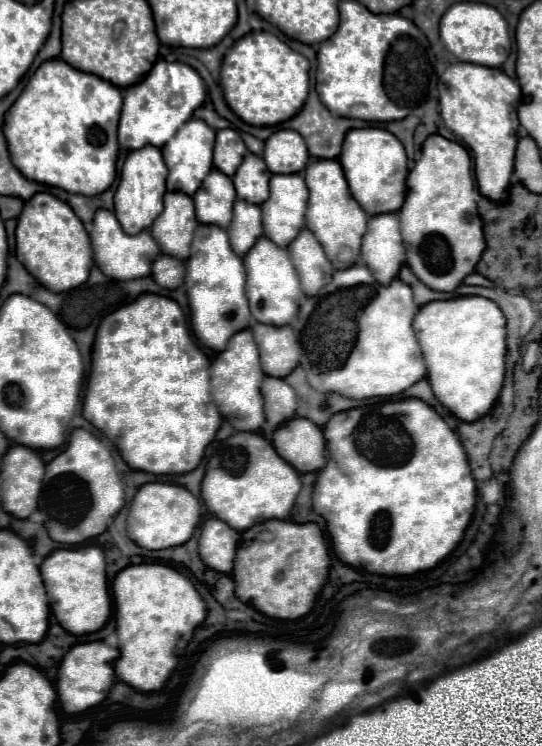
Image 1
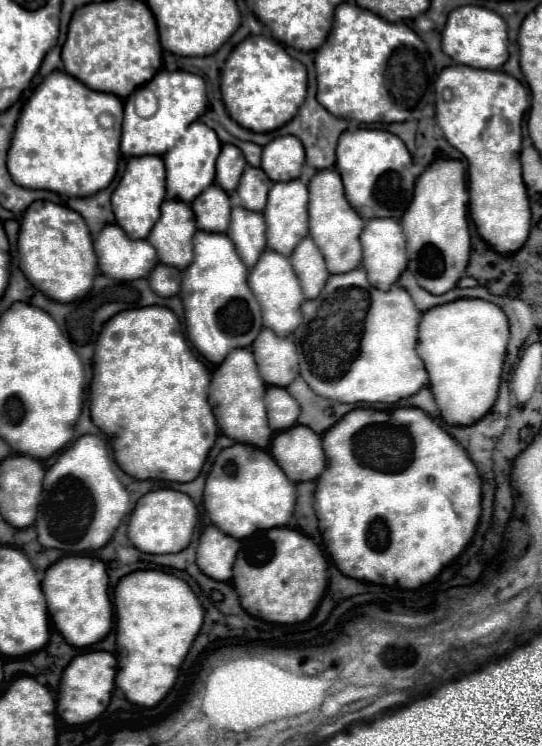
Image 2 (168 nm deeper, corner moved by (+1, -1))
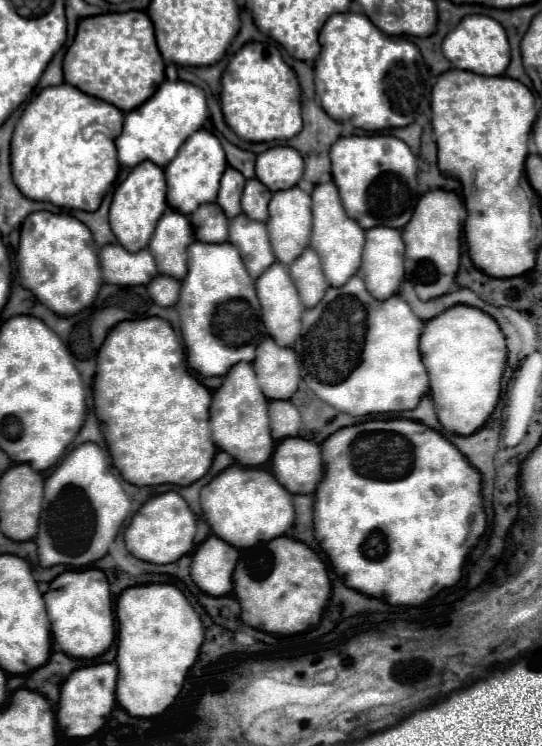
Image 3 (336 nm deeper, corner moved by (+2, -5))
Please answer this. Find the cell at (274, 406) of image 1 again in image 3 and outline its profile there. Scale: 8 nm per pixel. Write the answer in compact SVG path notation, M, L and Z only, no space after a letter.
M270 401L268 409L270 409L270 423L272 423L272 437L276 441L298 435L300 413L290 401L288 403L272 403Z

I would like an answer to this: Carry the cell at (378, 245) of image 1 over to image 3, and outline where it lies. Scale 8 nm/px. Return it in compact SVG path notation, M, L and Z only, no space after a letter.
M372 227L372 231L366 231L366 243L364 243L364 255L362 255L362 267L360 275L368 287L368 293L374 299L388 299L394 293L398 293L400 283L404 281L404 241L402 241L402 229L392 227Z

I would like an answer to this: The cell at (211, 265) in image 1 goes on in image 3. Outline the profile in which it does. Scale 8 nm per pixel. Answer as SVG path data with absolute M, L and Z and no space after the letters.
M194 241L188 247L188 275L180 287L180 329L182 339L186 345L186 361L188 365L202 377L224 377L236 363L246 361L252 363L258 343L266 337L262 317L260 317L260 303L254 289L254 279L248 275L240 253L232 243L200 243Z

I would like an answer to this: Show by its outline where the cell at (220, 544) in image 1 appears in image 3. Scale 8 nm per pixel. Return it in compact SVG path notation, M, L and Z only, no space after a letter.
M210 535L194 553L190 565L192 581L212 597L224 597L232 591L232 573L238 561L238 549Z

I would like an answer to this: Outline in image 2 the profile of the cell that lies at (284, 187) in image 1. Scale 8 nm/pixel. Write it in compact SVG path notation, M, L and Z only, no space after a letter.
M299 179L293 181L279 181L273 183L267 199L267 207L263 211L265 223L267 223L267 247L273 247L273 251L281 255L291 255L293 247L309 235L309 190L305 183Z

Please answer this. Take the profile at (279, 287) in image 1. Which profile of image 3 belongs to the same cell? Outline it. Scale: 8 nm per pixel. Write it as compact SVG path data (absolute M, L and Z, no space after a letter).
M274 263L272 267L268 267L268 271L264 271L264 275L260 275L260 279L256 281L256 293L260 295L260 307L264 311L262 319L268 335L276 339L280 347L292 347L300 335L300 315L304 311L304 305L300 303L298 291L288 275L288 269L280 263Z

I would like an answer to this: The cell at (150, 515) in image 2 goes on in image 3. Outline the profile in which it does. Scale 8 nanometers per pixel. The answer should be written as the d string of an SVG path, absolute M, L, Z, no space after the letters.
M174 491L162 493L146 501L140 511L132 517L130 525L124 531L126 549L146 563L174 563L180 557L192 553L194 549L194 533L196 533L196 517L190 511L188 503Z

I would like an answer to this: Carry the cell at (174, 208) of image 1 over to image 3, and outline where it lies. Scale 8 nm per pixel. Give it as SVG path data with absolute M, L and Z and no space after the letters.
M168 209L150 239L148 251L152 251L152 257L156 259L158 271L162 275L168 275L172 279L184 279L188 273L186 269L186 249L194 241L192 225L186 215L180 215L178 211Z

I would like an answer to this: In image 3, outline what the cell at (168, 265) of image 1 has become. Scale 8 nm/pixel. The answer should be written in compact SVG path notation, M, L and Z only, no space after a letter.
M158 275L156 279L152 279L152 283L148 283L148 295L150 299L160 305L160 307L172 307L178 301L178 291L180 291L180 283L172 277L166 275Z

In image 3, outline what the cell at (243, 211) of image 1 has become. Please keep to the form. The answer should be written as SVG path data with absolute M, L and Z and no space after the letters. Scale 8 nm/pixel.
M244 213L230 221L230 243L240 251L252 279L258 279L276 261L270 249L266 225L248 219Z

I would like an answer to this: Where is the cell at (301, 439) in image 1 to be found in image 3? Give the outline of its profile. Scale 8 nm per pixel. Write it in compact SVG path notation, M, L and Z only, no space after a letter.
M282 439L272 455L270 471L292 495L314 493L322 479L320 447L308 439Z

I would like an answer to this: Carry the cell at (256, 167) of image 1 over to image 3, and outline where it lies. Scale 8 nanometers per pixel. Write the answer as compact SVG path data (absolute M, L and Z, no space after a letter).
M258 179L246 181L244 195L242 195L242 211L256 221L266 221L268 219L268 203L270 203L272 193L268 187L264 187Z

